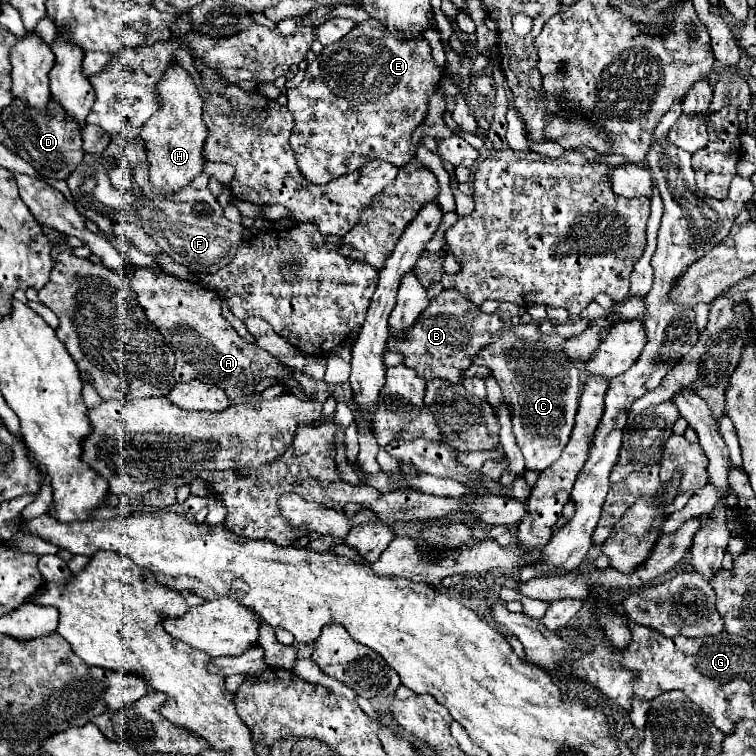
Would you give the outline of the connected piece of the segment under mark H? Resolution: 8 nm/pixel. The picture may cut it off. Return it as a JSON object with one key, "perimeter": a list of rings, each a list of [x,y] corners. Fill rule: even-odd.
{"perimeter":[[[172,65],[164,79],[158,83],[160,109],[152,115],[140,137],[146,141],[146,155],[150,161],[150,183],[162,193],[176,193],[192,183],[204,171],[204,141],[206,141],[206,125],[202,121],[202,99],[196,93],[192,77],[180,67]]]}

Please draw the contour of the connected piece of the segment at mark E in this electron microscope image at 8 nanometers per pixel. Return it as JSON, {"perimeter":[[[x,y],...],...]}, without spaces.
{"perimeter":[[[376,19],[358,23],[340,41],[324,47],[322,53],[308,63],[304,81],[294,91],[286,93],[288,111],[294,117],[290,147],[296,153],[296,161],[304,177],[324,185],[340,175],[355,171],[370,159],[384,159],[396,167],[406,165],[414,157],[416,149],[410,139],[412,131],[424,121],[428,111],[426,99],[434,93],[440,79],[442,71],[434,65],[430,45],[424,39],[400,43]]]}

